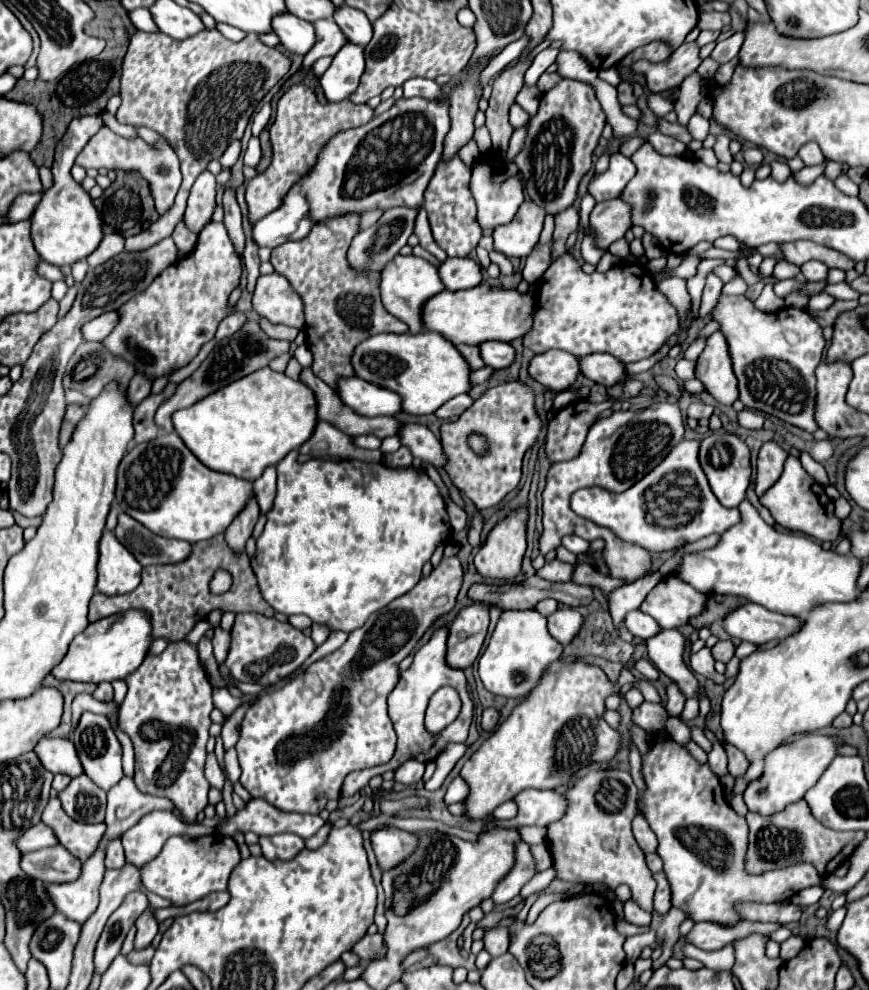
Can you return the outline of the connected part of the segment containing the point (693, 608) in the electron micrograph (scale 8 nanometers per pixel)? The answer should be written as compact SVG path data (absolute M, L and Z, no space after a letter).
M663 578L639 606L641 612L649 614L661 628L679 628L689 622L691 616L703 612L705 596L683 584L679 578Z

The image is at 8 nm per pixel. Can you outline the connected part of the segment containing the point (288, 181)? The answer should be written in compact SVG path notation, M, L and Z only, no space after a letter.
M293 84L277 102L277 118L271 124L271 148L273 158L269 168L245 182L245 200L249 210L249 222L255 224L263 216L267 216L271 210L277 210L283 204L285 194L289 188L299 182L315 164L319 158L319 152L323 146L339 132L357 128L367 124L373 118L373 108L363 104L357 106L351 100L341 100L335 104L319 104L313 90L305 84Z

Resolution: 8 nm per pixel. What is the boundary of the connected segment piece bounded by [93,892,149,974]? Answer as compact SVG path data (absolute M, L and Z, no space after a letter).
M133 892L109 916L109 920L101 932L101 938L95 946L95 960L93 960L95 970L93 970L93 974L103 974L109 968L113 958L121 952L121 946L123 946L123 940L125 940L129 928L135 924L135 920L139 918L139 914L147 906L149 906L147 896L141 892Z

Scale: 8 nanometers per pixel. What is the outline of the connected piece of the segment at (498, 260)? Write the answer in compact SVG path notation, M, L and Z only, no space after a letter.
M495 250L489 252L489 257L492 263L496 263L499 268L500 272L504 275L513 275L514 274L514 267L508 257L504 254L497 252Z

